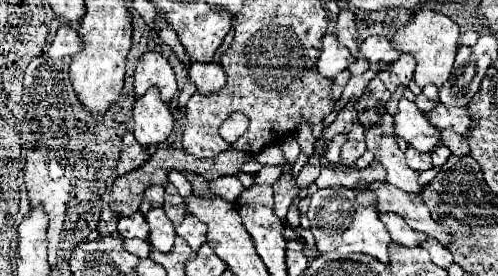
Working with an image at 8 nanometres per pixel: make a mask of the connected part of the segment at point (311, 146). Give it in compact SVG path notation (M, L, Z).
M307 123L301 125L301 129L297 131L297 137L295 137L295 139L297 139L301 151L303 151L307 157L311 157L313 151L315 151L315 137L311 135L311 127L309 127Z

